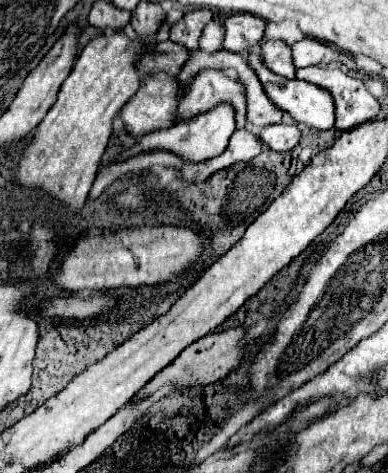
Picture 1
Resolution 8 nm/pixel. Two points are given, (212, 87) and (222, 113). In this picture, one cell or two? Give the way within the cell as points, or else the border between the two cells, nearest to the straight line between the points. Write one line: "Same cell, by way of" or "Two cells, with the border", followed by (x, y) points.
Two cells, with the border (182, 120), (206, 112), (218, 103), (228, 102), (235, 108), (236, 129)

